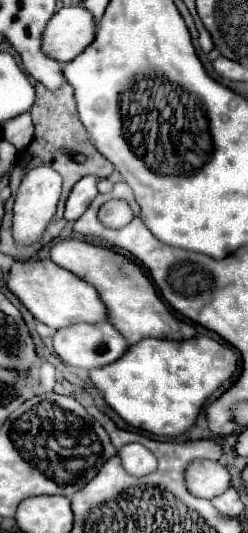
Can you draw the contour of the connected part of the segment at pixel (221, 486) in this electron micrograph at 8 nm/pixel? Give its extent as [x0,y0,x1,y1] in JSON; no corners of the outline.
[186,461,232,499]

